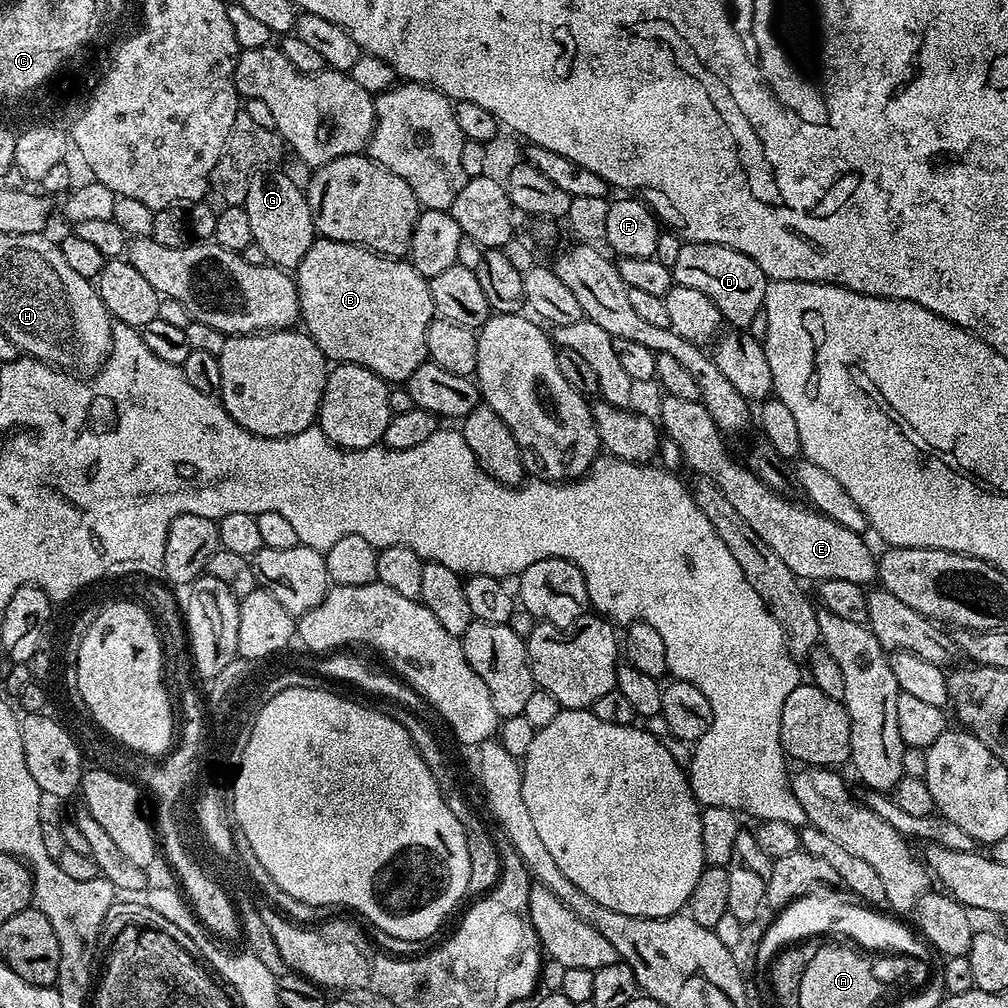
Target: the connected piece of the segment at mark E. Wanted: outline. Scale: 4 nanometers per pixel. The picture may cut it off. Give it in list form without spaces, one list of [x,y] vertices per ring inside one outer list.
[[[665,395],[663,399],[658,424],[667,439],[678,442],[680,457],[683,458],[685,465],[689,469],[692,467],[697,472],[697,477],[714,482],[718,490],[722,490],[722,494],[726,494],[726,499],[734,505],[734,510],[738,510],[738,515],[751,526],[754,534],[758,534],[758,538],[762,538],[762,542],[766,542],[766,546],[770,546],[770,550],[774,550],[774,554],[778,554],[778,558],[782,558],[782,562],[786,562],[786,566],[790,566],[792,573],[801,581],[819,582],[842,578],[842,582],[868,586],[877,579],[877,553],[872,553],[871,546],[864,541],[865,537],[861,533],[846,530],[846,526],[838,526],[838,522],[834,522],[829,516],[823,516],[807,503],[795,504],[795,499],[780,496],[774,490],[770,490],[770,486],[763,484],[741,461],[739,464],[728,453],[728,448],[724,445],[725,433],[720,431],[714,418],[710,418],[710,410],[706,410],[706,406],[699,400],[674,398],[669,395]]]

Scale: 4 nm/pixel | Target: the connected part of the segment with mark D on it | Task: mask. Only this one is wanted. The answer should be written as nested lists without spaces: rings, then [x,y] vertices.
[[[681,243],[678,258],[674,261],[672,279],[682,286],[690,286],[690,290],[702,290],[714,306],[718,306],[721,317],[728,320],[733,329],[746,330],[750,322],[754,322],[754,314],[764,311],[766,286],[769,279],[762,270],[758,270],[758,262],[754,262],[746,254],[721,244]]]

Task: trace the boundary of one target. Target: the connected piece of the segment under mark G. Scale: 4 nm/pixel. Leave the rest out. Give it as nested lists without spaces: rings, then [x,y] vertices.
[[[261,170],[253,176],[242,206],[250,217],[252,243],[266,254],[268,263],[285,270],[295,269],[317,235],[308,198],[302,189],[294,186],[280,170]]]

